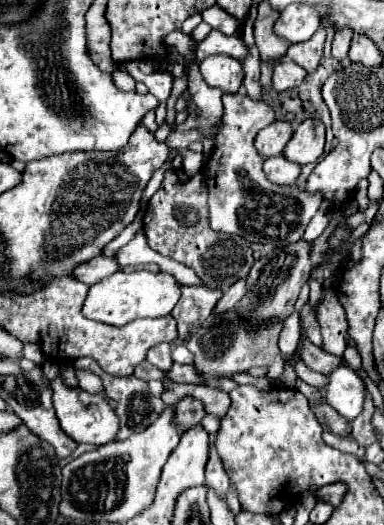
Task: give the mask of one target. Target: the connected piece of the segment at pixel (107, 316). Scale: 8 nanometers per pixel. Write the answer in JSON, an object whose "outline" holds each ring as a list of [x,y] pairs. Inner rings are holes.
{"outline":[[[116,271],[110,277],[102,279],[100,283],[92,285],[88,291],[88,297],[84,301],[84,317],[114,325],[114,327],[124,327],[134,319],[140,317],[164,317],[170,315],[174,305],[180,299],[180,285],[172,275],[166,273],[148,273],[148,271]]]}

